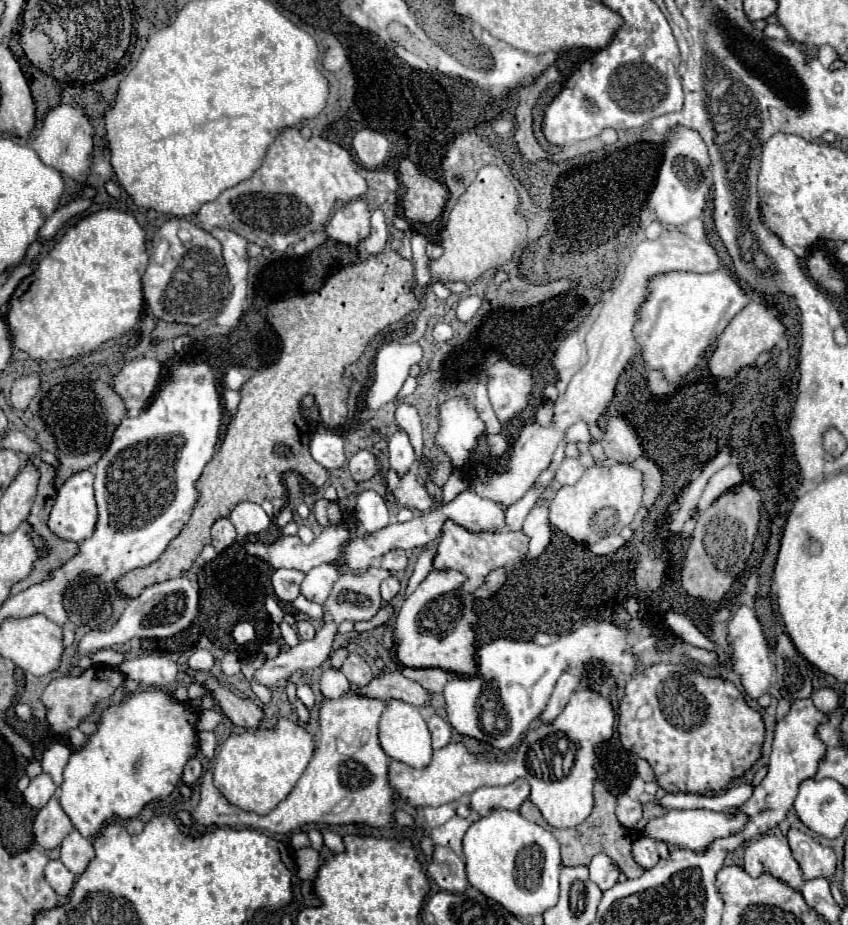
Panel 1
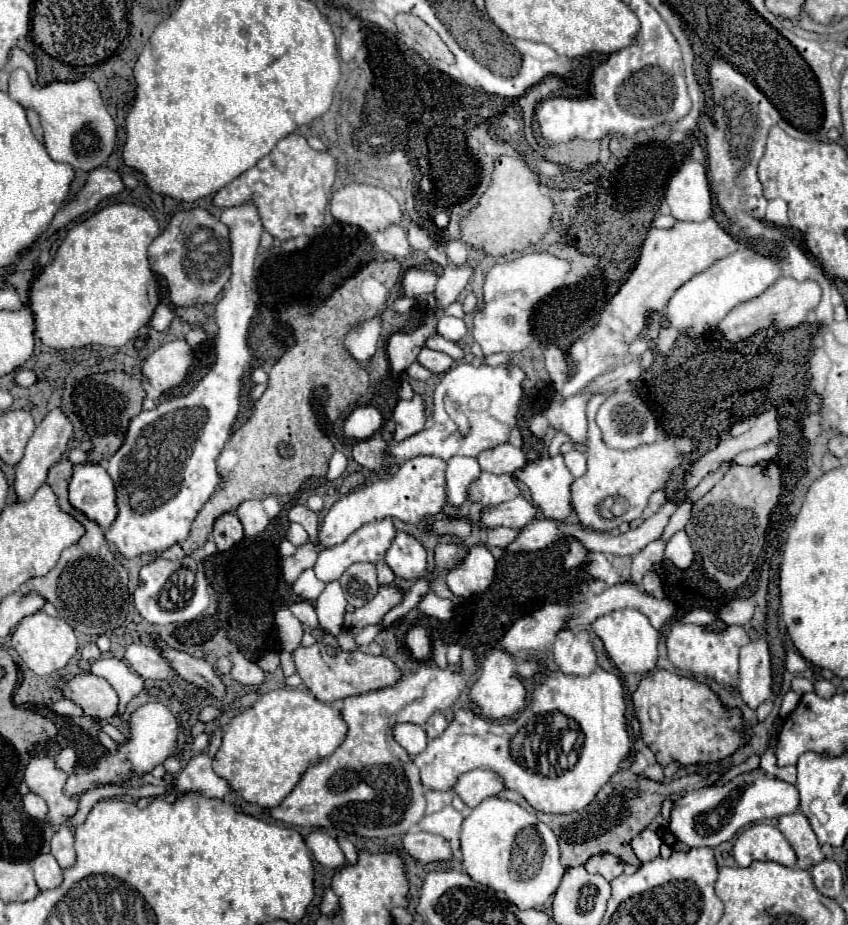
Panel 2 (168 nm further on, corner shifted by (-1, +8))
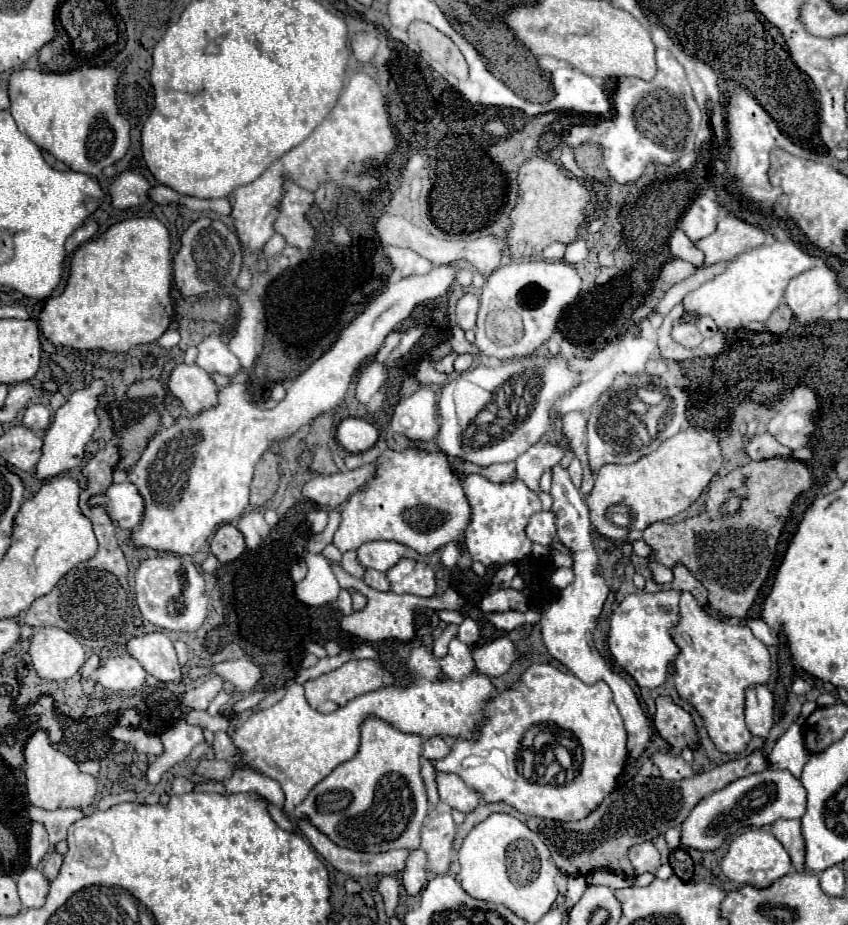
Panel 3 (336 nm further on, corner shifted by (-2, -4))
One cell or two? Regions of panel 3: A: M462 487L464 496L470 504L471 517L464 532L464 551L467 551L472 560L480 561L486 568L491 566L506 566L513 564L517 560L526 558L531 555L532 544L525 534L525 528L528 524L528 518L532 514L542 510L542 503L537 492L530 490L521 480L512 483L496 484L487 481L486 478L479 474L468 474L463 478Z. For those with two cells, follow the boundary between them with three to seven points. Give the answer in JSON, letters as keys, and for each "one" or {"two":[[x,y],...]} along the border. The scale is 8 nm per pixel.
{"A":"one"}

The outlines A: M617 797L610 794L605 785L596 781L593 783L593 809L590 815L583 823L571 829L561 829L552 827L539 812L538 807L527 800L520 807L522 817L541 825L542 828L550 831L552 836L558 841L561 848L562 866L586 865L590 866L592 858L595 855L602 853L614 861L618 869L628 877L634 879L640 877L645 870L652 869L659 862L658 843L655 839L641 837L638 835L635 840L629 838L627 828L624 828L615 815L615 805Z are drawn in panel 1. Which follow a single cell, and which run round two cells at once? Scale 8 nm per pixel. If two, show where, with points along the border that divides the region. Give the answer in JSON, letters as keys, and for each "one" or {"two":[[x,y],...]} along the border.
{"A":{"two":[[632,841],[630,847],[631,855],[645,869]]}}

